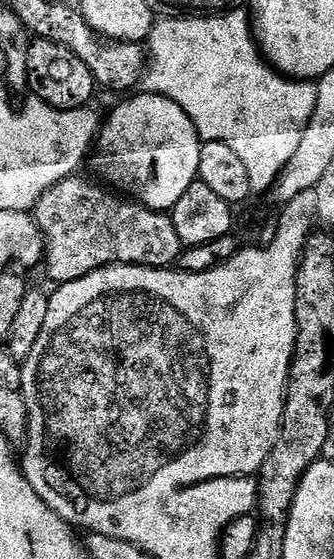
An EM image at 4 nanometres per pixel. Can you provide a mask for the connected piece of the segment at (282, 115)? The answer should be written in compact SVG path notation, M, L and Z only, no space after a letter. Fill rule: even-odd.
M226 16L159 17L162 19L149 27L144 38L144 86L146 82L145 89L149 93L173 102L184 115L185 121L194 125L202 142L219 142L236 152L251 191L266 192L273 187L284 164L288 164L292 158L292 152L296 152L302 129L314 111L318 92L315 83L310 80L273 82L254 59L255 51L247 27L245 30L240 23L222 17Z

